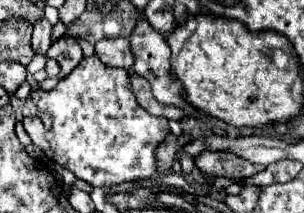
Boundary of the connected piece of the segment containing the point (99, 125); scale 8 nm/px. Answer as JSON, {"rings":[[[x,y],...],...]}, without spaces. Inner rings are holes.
{"rings":[[[96,55],[84,57],[80,65],[64,79],[56,83],[54,89],[32,91],[32,101],[36,103],[38,111],[46,111],[52,115],[54,123],[52,129],[46,129],[38,115],[24,117],[24,129],[30,135],[32,143],[44,151],[44,155],[70,169],[78,179],[90,183],[92,187],[112,187],[126,181],[140,181],[148,179],[156,173],[156,147],[170,135],[168,119],[154,117],[146,109],[142,109],[128,85],[128,73],[124,69],[106,67]]]}

